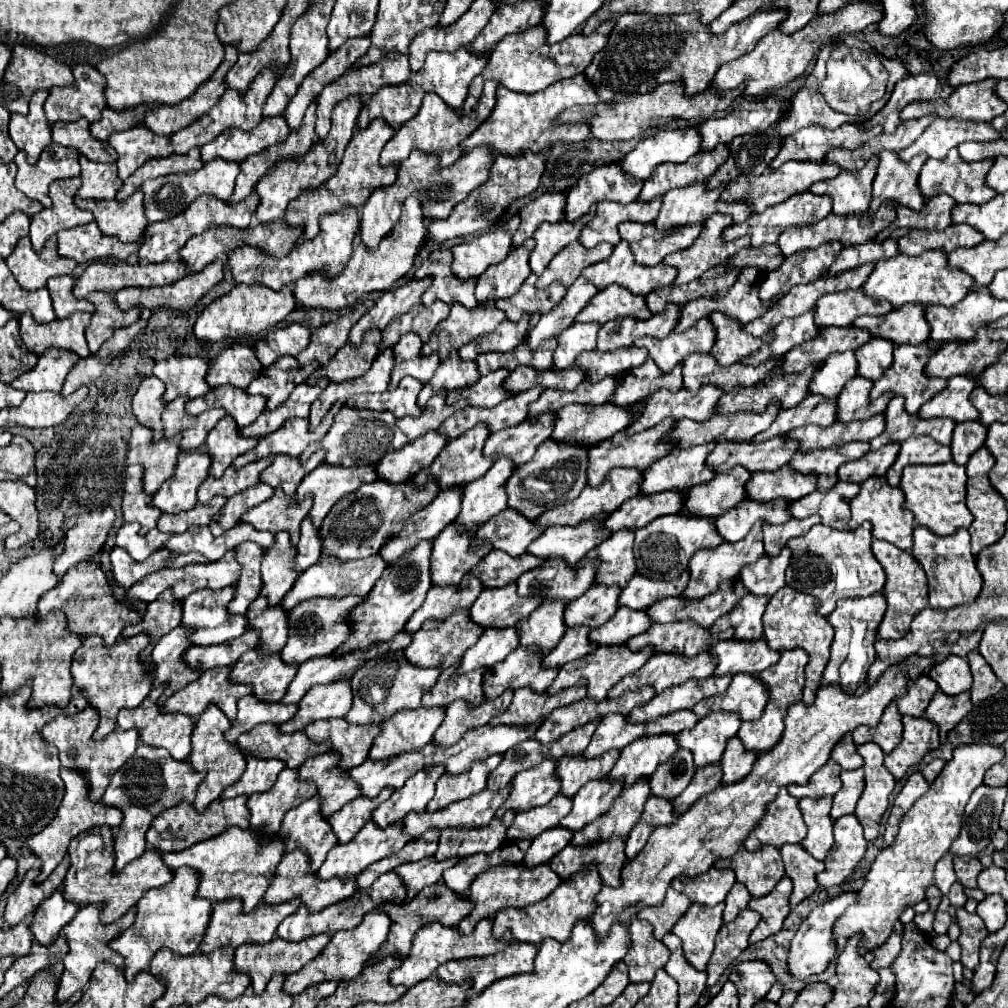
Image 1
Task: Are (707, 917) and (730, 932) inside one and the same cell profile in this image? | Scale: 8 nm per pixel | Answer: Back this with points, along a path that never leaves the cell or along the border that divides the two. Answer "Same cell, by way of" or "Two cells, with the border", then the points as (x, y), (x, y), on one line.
Two cells, with the border (706, 971), (709, 959), (711, 958), (711, 955), (713, 954), (715, 948), (717, 933), (724, 924)

